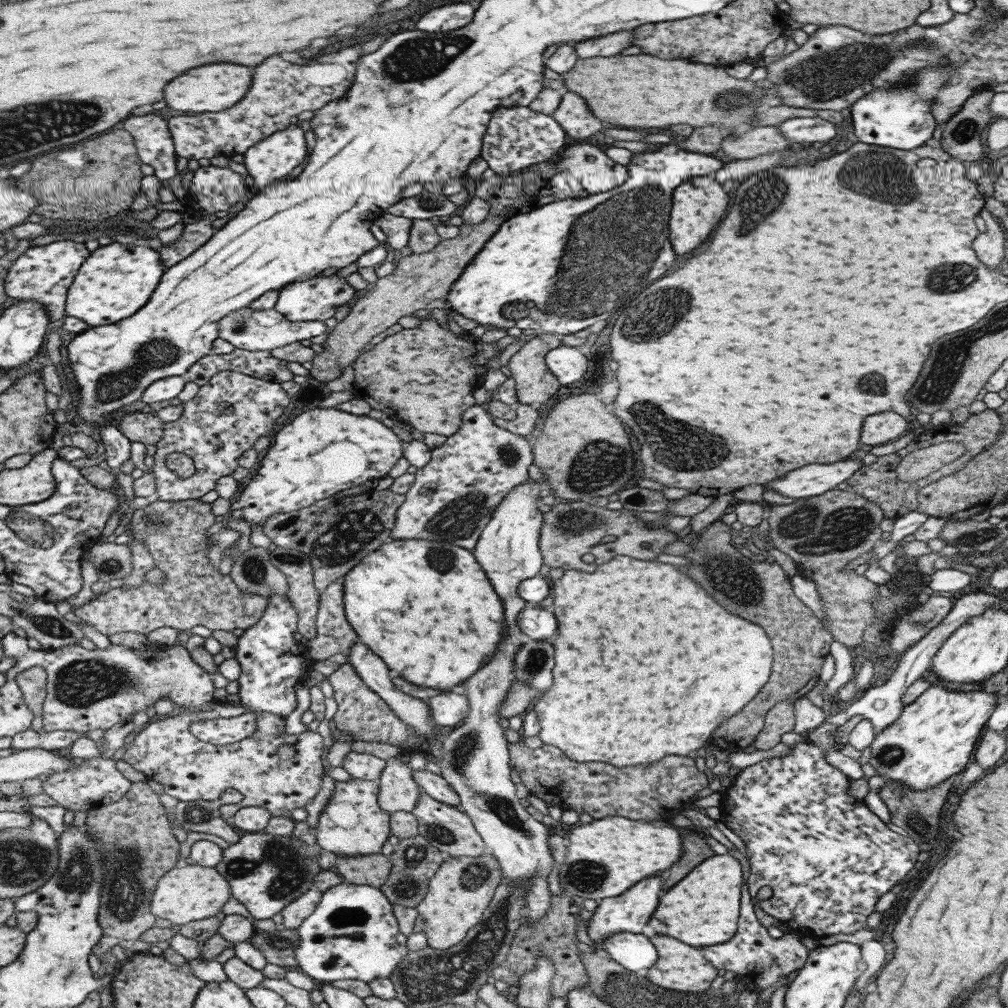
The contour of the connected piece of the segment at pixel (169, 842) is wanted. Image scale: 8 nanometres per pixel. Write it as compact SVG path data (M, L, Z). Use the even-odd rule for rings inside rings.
M131 782L123 797L109 806L101 806L86 812L86 834L98 844L104 853L101 889L99 889L99 913L97 922L102 930L101 939L91 948L91 954L101 956L123 940L137 941L147 930L155 915L149 912L149 900L153 896L159 878L178 866L179 843L176 842L166 812L158 800L158 794L144 782Z

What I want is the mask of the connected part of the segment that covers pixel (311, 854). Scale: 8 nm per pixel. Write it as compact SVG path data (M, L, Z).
M265 832L247 833L222 850L221 861L214 867L227 880L230 896L245 906L256 919L271 918L312 886L320 868L315 863L319 852L309 850L302 841L288 836L272 836Z

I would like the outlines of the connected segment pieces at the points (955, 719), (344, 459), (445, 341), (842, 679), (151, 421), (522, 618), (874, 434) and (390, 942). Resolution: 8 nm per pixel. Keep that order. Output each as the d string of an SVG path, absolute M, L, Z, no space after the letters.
M936 682L927 687L899 717L881 732L874 733L869 750L869 766L885 781L901 782L911 790L927 790L943 780L953 779L972 759L973 748L989 718L998 696L981 688L948 691Z
M317 407L301 412L275 433L267 454L231 502L229 520L245 520L249 522L250 528L263 527L267 516L301 510L321 498L333 496L335 492L351 489L369 480L377 480L387 475L389 469L402 457L401 443L390 428L365 415L354 415L335 407Z
M425 317L420 322L416 328L399 330L383 338L379 344L373 345L371 350L361 353L352 363L354 384L351 391L355 399L361 399L369 404L370 408L406 422L415 430L451 436L461 426L461 414L469 406L475 405L469 396L479 386L483 374L487 371L485 362L496 354L496 342L484 344L470 334L459 338L448 328L439 326L431 317Z
M840 642L829 644L829 654L833 657L833 676L825 683L822 700L834 699L837 689L847 683L855 674L855 667L850 663L848 647Z
M137 411L122 417L117 428L130 440L141 444L155 444L163 434L164 423L151 413Z
M525 604L515 615L515 622L525 638L543 640L549 638L557 630L557 622L551 612L535 606Z
M893 412L873 414L863 420L861 440L869 446L889 443L907 432L907 419Z
M342 883L322 893L315 910L305 917L296 932L296 946L293 950L297 970L305 973L317 984L332 983L339 980L368 983L376 978L389 978L395 965L401 961L408 949L406 937L400 934L393 905L385 898L379 888Z

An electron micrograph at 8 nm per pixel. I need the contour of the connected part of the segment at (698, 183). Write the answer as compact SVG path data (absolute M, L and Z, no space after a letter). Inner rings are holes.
M713 174L690 178L687 182L675 186L668 218L668 238L671 248L677 256L695 250L701 242L705 242L709 238L711 230L725 214L727 201L727 194L721 189L721 184L717 184Z

